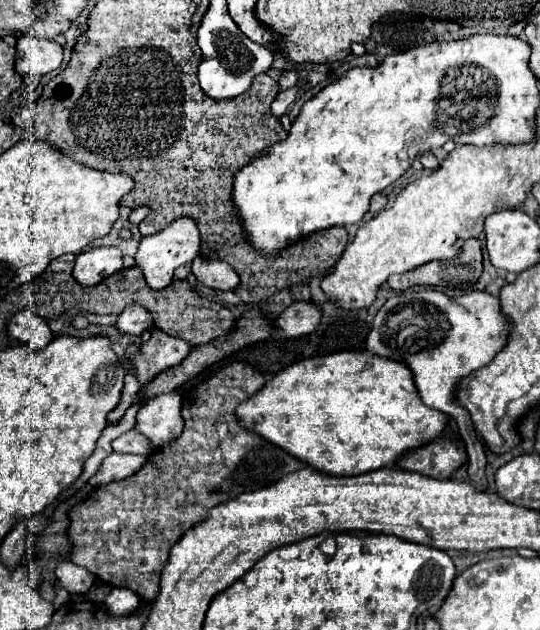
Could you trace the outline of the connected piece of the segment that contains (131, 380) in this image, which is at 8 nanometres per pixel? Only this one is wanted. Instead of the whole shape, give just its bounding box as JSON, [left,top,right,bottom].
[107,373,141,423]

